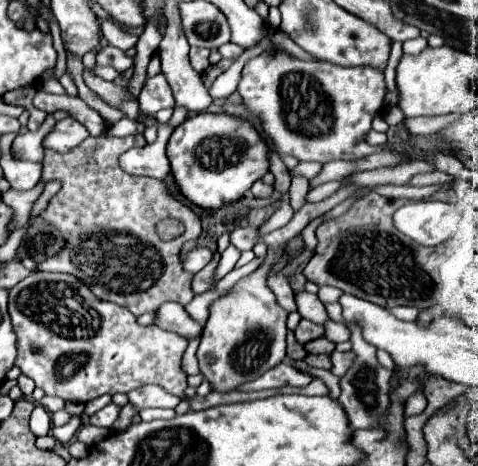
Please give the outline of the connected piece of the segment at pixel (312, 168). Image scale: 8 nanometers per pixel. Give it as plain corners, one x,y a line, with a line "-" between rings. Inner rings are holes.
298,163
298,165
290,171
290,177
302,175
302,177
306,177
306,179
310,181
312,177
316,177
316,175
320,173
320,169
322,169
320,163

